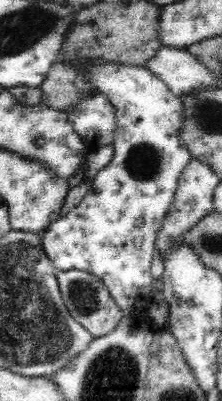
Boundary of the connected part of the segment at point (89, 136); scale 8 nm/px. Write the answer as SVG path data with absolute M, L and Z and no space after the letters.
M105 94L83 98L67 116L87 146L99 148L114 142L116 109Z

